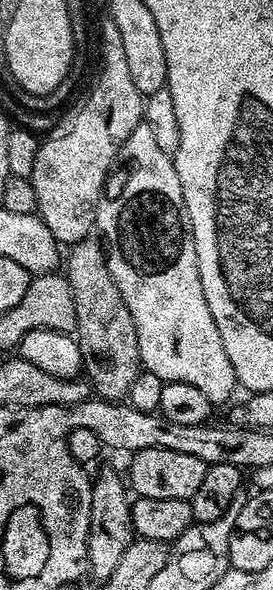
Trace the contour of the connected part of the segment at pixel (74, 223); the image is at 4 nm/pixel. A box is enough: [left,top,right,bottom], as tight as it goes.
[30,19,145,246]

